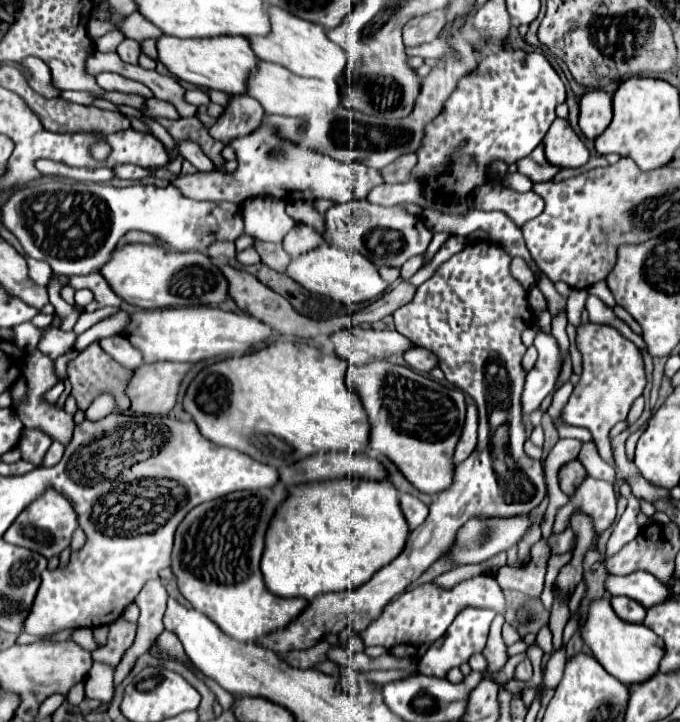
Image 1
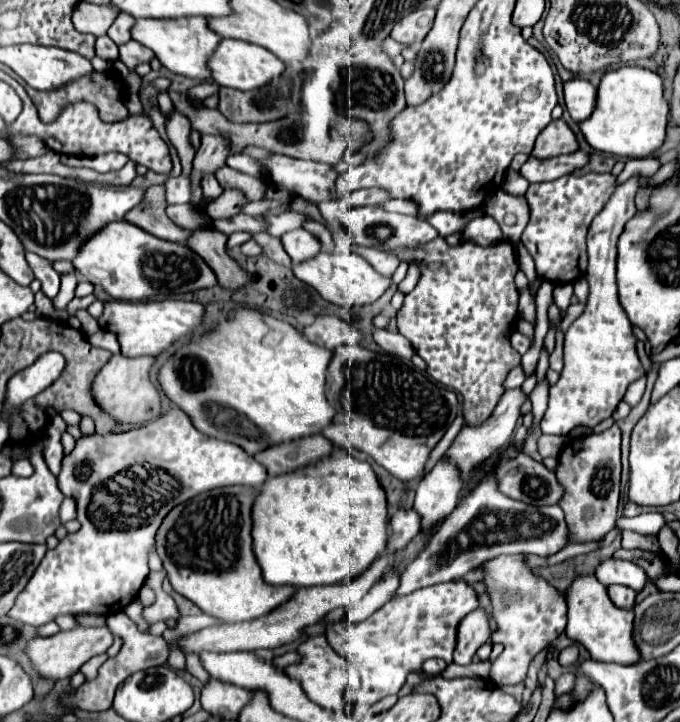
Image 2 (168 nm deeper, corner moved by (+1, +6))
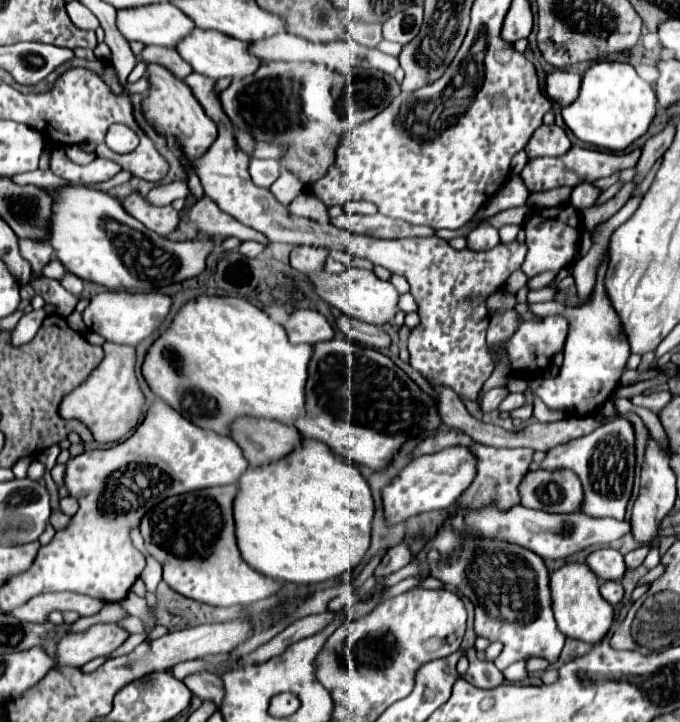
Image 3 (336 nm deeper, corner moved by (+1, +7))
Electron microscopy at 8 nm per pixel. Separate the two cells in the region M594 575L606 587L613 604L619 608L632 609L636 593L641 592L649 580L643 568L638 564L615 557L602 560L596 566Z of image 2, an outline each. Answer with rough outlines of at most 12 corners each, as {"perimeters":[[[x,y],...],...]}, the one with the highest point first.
{"perimeters":[[[602,560],[594,575],[605,587],[641,592],[649,580],[638,564]],[[627,586],[606,587],[613,604],[619,608],[634,607],[636,593]]]}

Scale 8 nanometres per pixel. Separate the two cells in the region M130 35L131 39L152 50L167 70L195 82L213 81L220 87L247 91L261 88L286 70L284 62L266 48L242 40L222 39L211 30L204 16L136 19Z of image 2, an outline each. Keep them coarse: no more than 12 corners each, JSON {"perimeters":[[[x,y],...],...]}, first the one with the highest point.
{"perimeters":[[[204,16],[136,19],[131,39],[161,65],[210,81],[222,36]],[[231,38],[208,58],[210,81],[241,91],[286,70],[266,48]]]}

